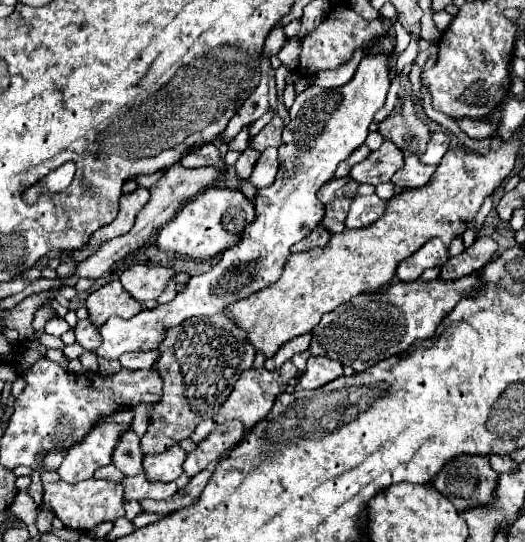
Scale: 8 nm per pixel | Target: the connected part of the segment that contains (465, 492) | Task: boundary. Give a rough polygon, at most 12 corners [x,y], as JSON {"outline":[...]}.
{"outline":[[487,456],[451,460],[433,480],[457,510],[495,498]]}

